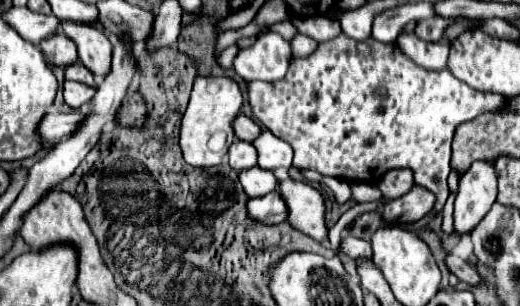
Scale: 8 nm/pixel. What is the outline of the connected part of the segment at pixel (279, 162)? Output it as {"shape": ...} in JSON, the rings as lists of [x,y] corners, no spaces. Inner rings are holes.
{"shape":[[[264,129],[252,145],[258,151],[258,165],[262,169],[284,173],[292,167],[292,147],[286,141],[272,135],[268,129]]]}

